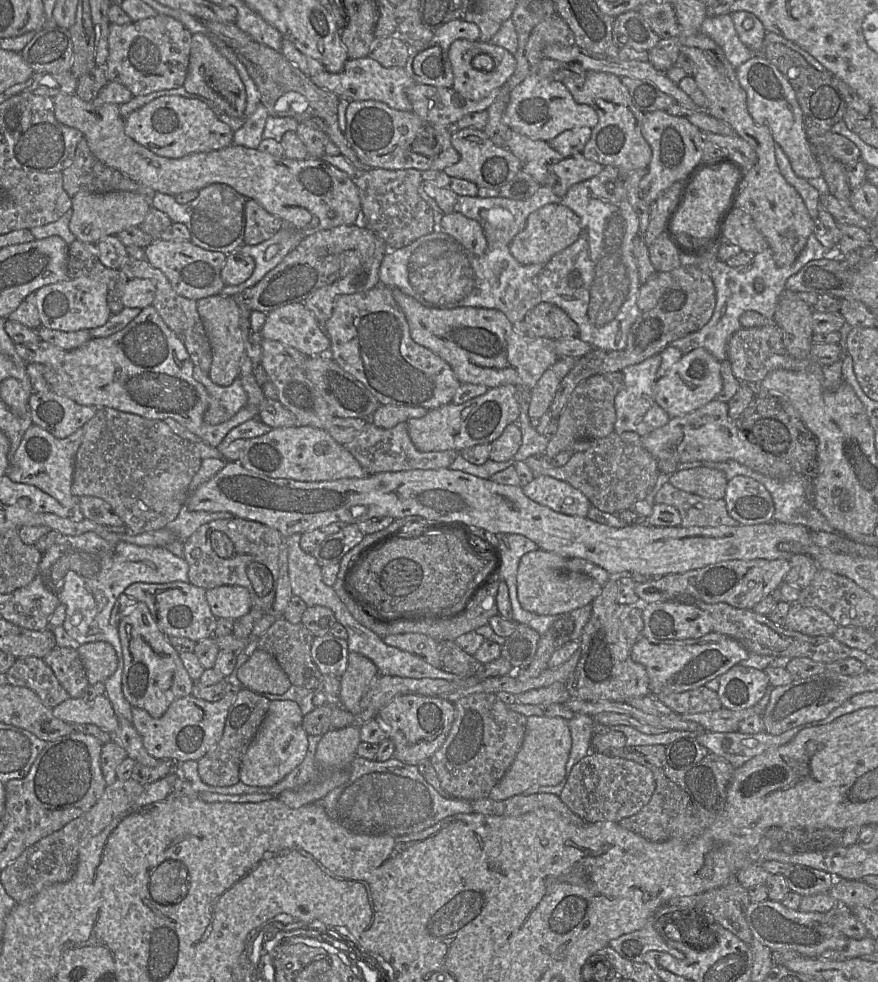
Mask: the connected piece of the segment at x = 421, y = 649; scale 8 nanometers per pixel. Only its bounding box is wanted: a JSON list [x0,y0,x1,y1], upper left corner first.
[381,633,442,668]

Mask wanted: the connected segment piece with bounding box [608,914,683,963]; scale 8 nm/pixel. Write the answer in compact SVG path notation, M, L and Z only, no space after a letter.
M655 914L648 919L642 929L612 939L608 946L623 958L638 963L644 962L644 956L649 951L667 952L674 957L683 958L682 952L676 947L671 947L668 939L663 938L656 930Z

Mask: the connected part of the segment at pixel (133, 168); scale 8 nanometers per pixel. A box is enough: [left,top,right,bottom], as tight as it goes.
[53,93,361,233]

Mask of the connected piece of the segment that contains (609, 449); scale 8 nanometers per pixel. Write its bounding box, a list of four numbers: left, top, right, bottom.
[524,431,660,514]

